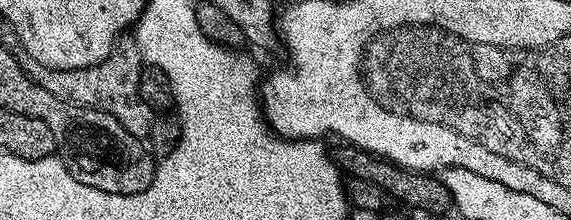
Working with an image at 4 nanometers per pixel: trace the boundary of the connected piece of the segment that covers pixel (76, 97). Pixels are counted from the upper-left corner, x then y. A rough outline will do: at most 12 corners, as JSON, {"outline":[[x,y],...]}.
{"outline":[[135,43],[85,68],[29,55],[28,76],[54,98],[110,114],[146,138],[154,109],[140,93]]}

